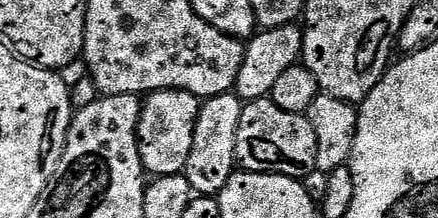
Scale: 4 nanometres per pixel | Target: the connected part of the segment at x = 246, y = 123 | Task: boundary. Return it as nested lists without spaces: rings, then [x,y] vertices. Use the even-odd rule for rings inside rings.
[[[270,97],[245,102],[237,133],[237,161],[242,171],[251,174],[278,174],[304,180],[308,174],[318,170],[315,131],[306,115],[283,112],[283,108],[279,108]]]

